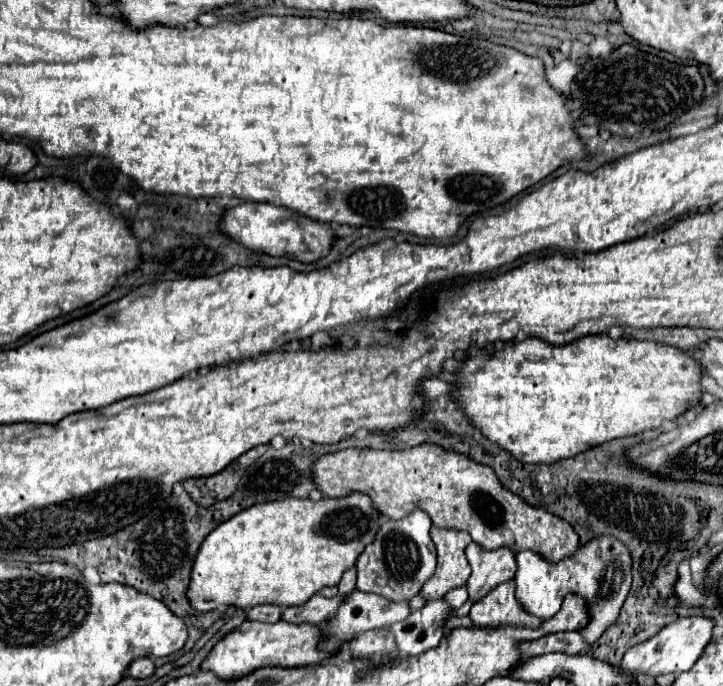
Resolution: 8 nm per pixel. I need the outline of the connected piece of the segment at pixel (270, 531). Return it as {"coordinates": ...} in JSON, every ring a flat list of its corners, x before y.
{"coordinates":[[352,493,348,497,342,499,332,499,332,497,322,497,318,501,312,499,278,499,272,503,264,503,264,505,252,505,248,507,248,511,242,511,240,515,234,515,232,519,228,519,224,525,216,527,216,531,212,531,208,535,208,539,204,541,204,545,200,545,198,555,194,557,194,567,192,567,192,575,190,575,190,585,188,585,188,601,192,603,192,607,200,613,208,613,220,605,234,605,236,609,246,609,246,607,256,607,256,605,264,605,264,603,272,603,272,605,280,605,280,607,288,607,288,605,300,605,306,603,312,595,316,595,320,589,324,587,332,587,340,583,340,577,346,569,350,569,358,555,364,551,364,547,368,543,372,543,376,531,378,531,378,517,380,513,372,507,372,501,368,495,362,493]]}

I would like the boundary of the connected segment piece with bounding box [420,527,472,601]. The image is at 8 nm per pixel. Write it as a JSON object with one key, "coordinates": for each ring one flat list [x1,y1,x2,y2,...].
{"coordinates":[[432,527,430,537,438,549,438,565,434,575,428,579,428,583,424,583,420,591,420,595,424,595,428,601,440,599,450,589,466,585,470,577,470,565,464,549,472,541,466,531,440,527]]}

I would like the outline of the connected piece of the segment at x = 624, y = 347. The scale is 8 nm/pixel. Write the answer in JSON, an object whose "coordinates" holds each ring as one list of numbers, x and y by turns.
{"coordinates":[[588,335,582,339,576,339,568,345,550,345,538,337,526,337,520,343,514,345,506,345,502,351,496,351,496,355,492,359,486,359,484,355,476,355,470,357,462,363,460,371,458,371,460,379,458,385,460,389,454,391,454,397,460,401,460,405,464,407,468,419,492,441,498,443,500,447,504,447,506,451,510,451,518,461,522,463,556,463,560,459,568,459,574,457,582,451,588,451,590,447,598,447,606,441,618,439,618,437,630,437,648,429,658,429,662,425,662,421,674,421,678,419,686,409,696,407,698,403,702,403,702,385,700,379,704,375,700,363,688,353,682,351,678,347,672,345,664,345,664,343,656,343,656,341,638,341,638,339,610,339,608,335]]}

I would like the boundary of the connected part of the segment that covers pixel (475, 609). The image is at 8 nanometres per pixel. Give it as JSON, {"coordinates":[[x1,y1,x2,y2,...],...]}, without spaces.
{"coordinates":[[514,579,508,583,500,583,486,597,476,601,470,609,470,619,480,627,498,627,498,625,522,625,536,629,540,619,530,615,516,603,514,595]]}

